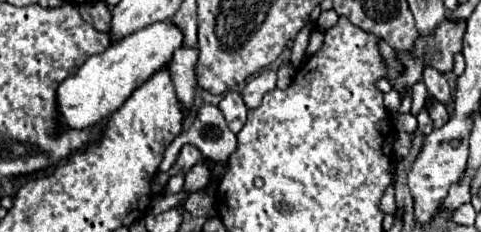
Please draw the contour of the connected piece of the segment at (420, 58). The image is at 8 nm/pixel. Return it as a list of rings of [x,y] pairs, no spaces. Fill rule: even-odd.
[[[445,19],[445,23],[441,23],[435,33],[427,37],[419,37],[411,53],[399,53],[399,59],[403,61],[405,71],[397,77],[391,77],[393,89],[397,89],[399,93],[405,93],[407,87],[413,87],[417,81],[421,81],[423,63],[439,69],[441,73],[451,71],[453,55],[461,51],[463,33],[465,33],[465,21],[453,23]]]

